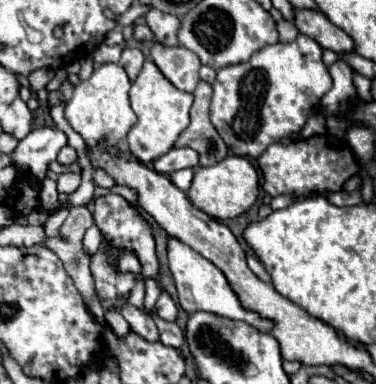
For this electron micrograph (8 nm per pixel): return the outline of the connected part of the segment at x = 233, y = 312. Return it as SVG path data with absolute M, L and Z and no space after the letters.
M169 238L167 240L167 256L169 256L169 270L175 278L175 286L179 292L179 304L185 312L197 312L197 310L205 310L205 312L213 312L217 316L225 316L231 320L243 320L247 324L251 324L253 328L261 330L261 332L269 332L269 328L273 326L271 320L261 320L255 312L249 312L245 308L241 308L241 302L237 300L237 294L229 288L229 282L225 280L223 272L213 266L209 260L205 260L201 254L193 252L187 244L183 244L177 238Z

